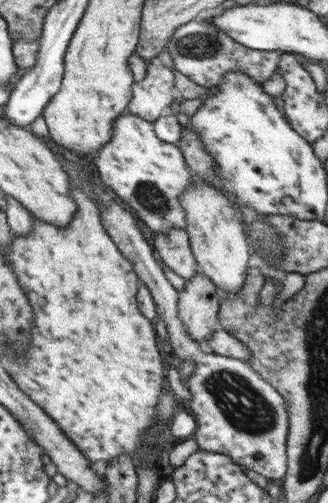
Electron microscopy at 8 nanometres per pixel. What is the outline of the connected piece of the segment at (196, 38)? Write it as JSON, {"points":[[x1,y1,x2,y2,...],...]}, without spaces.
{"points":[[196,19,178,26,172,38,168,40,165,50,170,52,174,61,174,68,184,76,188,76,192,82,196,82,205,88,220,86,224,80,224,74,240,71,248,74,252,82,258,82,264,86,266,80,279,68,279,57,284,52,254,50,236,42,228,33,218,29,212,19]]}

